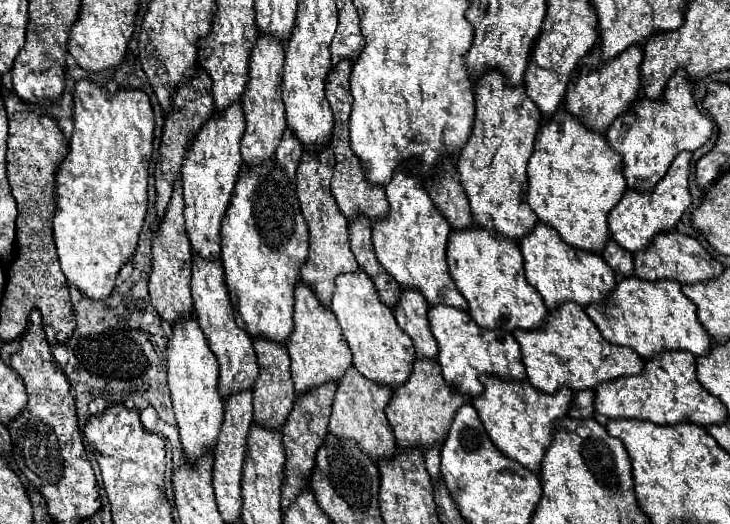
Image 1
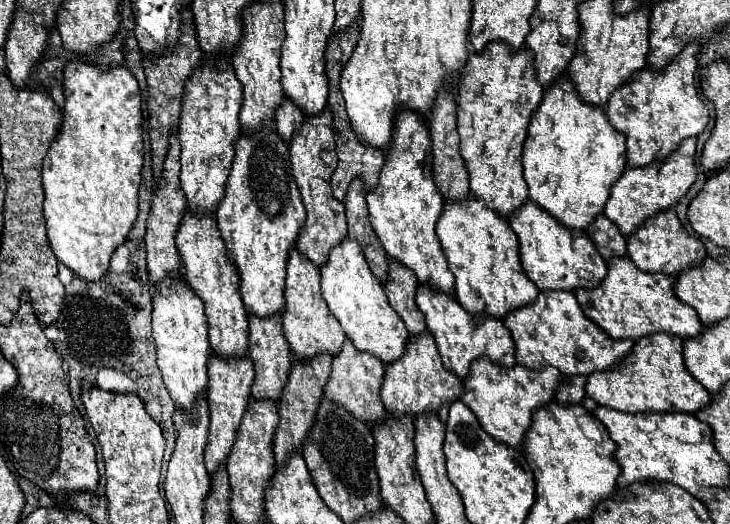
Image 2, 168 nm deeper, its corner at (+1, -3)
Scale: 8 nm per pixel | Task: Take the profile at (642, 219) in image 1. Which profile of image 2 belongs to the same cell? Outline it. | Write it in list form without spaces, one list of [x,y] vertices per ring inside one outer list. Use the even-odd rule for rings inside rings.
[[[684,138],[682,144],[664,160],[654,160],[652,164],[642,168],[626,166],[618,182],[614,182],[614,186],[610,188],[610,198],[604,206],[606,218],[610,218],[624,236],[630,236],[646,218],[676,206],[678,200],[688,192],[688,188],[696,180],[694,156],[696,156],[696,138]]]

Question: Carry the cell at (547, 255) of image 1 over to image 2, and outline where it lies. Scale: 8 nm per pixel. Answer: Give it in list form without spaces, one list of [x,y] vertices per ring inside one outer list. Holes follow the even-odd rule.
[[[530,200],[516,208],[508,218],[512,230],[520,242],[520,258],[526,276],[540,290],[576,290],[576,288],[594,288],[606,276],[606,262],[598,254],[596,246],[590,242],[584,230],[574,230],[532,204]]]

